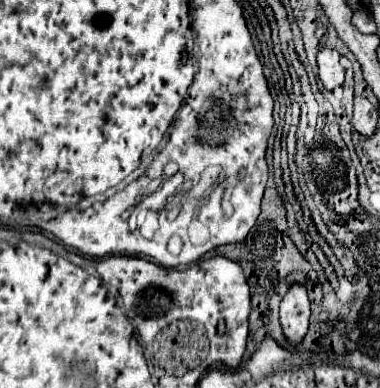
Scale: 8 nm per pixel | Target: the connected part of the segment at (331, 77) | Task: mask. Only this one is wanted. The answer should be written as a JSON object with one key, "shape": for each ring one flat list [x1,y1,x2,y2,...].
{"shape":[[322,49,318,53,318,79,328,91,344,83,344,69,340,65,340,53,336,49]]}

